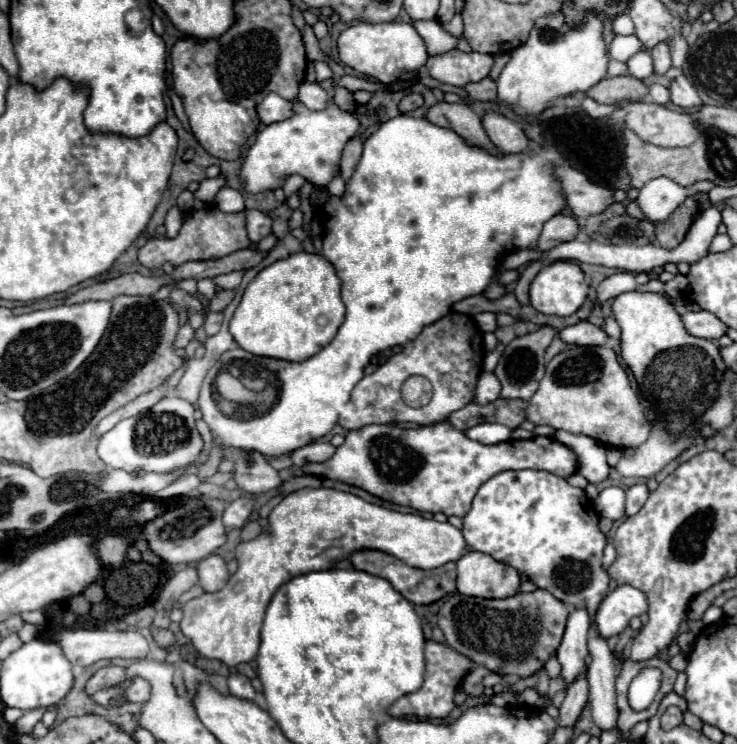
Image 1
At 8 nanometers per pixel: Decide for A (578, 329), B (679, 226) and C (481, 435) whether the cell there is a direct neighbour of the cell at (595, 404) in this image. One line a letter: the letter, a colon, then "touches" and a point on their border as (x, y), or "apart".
A: touches (588, 345)
B: apart
C: touches (491, 422)

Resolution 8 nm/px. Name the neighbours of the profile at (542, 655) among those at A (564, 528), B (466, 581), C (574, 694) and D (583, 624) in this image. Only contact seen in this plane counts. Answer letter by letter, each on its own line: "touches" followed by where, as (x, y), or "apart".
A: touches (555, 596)
B: touches (486, 598)
C: apart
D: touches (563, 632)

